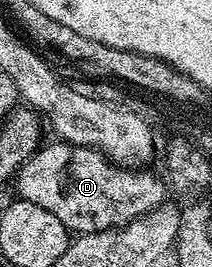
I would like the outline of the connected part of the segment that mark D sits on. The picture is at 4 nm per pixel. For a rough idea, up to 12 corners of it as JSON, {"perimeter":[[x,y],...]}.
{"perimeter":[[53,140],[16,194],[75,235],[115,230],[167,201],[150,168]]}

